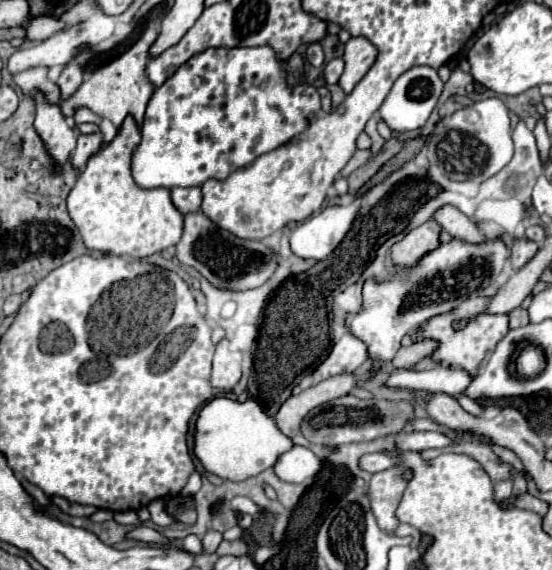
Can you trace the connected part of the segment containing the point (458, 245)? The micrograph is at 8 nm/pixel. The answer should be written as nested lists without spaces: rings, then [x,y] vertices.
[[[459,239],[441,243],[435,251],[427,253],[417,267],[397,269],[395,277],[379,283],[369,279],[363,287],[363,311],[359,311],[349,329],[355,337],[367,343],[369,355],[375,361],[371,375],[375,375],[383,363],[391,361],[401,347],[403,335],[415,325],[441,313],[449,313],[459,303],[475,297],[479,291],[491,285],[509,259],[509,251],[501,241],[487,241],[481,245],[469,245]]]

